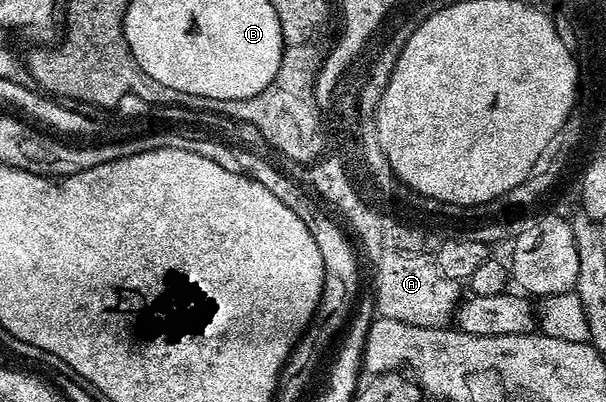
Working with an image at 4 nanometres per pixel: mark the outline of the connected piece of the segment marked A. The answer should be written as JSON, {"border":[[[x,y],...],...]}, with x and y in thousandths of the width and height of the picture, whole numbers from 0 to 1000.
{"border":[[[634,624],[624,637],[620,657],[620,771],[627,786],[650,791],[650,801],[670,801],[677,811],[705,816],[738,816],[748,803],[752,769],[762,744],[761,709],[736,692],[719,669],[718,654],[700,632]]]}

